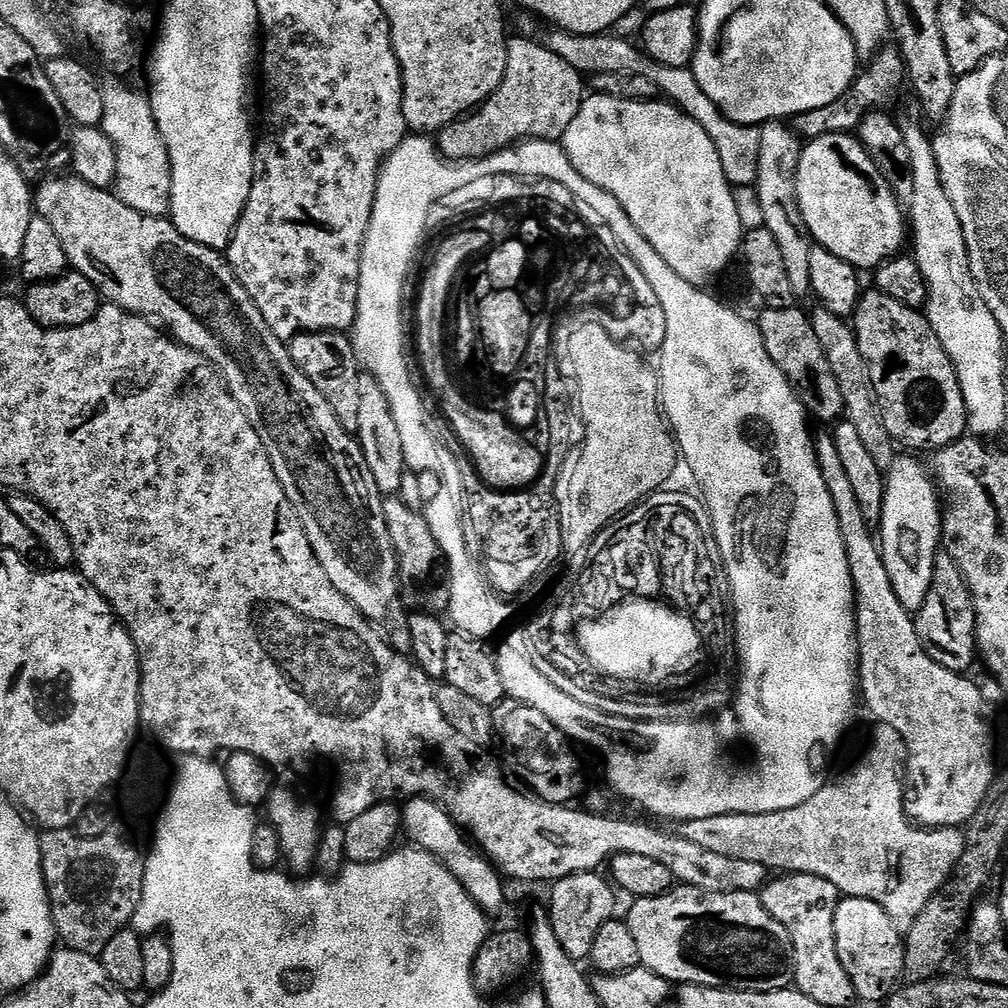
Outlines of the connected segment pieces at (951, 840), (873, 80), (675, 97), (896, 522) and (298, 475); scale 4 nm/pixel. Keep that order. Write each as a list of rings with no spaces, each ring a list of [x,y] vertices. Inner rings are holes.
[[[879,722],[874,726],[856,762],[844,769],[836,780],[829,779],[808,802],[776,813],[728,813],[682,820],[675,825],[674,831],[687,841],[702,846],[702,850],[722,854],[725,858],[762,862],[762,866],[769,870],[779,870],[784,874],[801,872],[826,878],[826,882],[834,882],[843,897],[877,902],[890,915],[895,928],[906,934],[926,902],[953,875],[964,849],[964,833],[957,828],[922,829],[911,823],[904,812],[903,780],[908,764],[905,740],[892,726]]]
[[[884,46],[876,55],[867,61],[868,69],[861,71],[851,86],[842,94],[842,98],[834,98],[830,106],[821,106],[818,110],[810,110],[798,114],[794,118],[794,131],[805,141],[825,136],[831,132],[855,133],[860,126],[860,119],[869,112],[887,109],[887,104],[896,96],[900,87],[905,87],[906,73],[900,49],[895,46]]]
[[[523,10],[510,18],[519,37],[528,40],[535,40],[540,46],[546,47],[554,54],[558,54],[564,61],[574,66],[581,75],[593,76],[598,73],[616,73],[627,75],[641,75],[642,78],[649,79],[658,86],[661,95],[664,95],[671,103],[675,104],[679,110],[684,111],[688,117],[698,122],[706,134],[709,134],[711,141],[718,150],[722,161],[723,172],[733,187],[736,187],[736,205],[738,214],[744,221],[745,229],[763,228],[762,202],[758,202],[758,194],[752,185],[757,178],[759,143],[761,141],[760,131],[755,125],[738,124],[728,120],[721,114],[720,109],[714,102],[707,98],[705,91],[698,86],[697,79],[694,78],[689,67],[666,67],[658,62],[654,62],[649,56],[636,45],[630,44],[624,38],[618,38],[616,34],[598,34],[592,36],[574,35],[564,29],[552,29],[541,26],[539,19],[531,12]],[[748,186],[748,188],[739,188]]]
[[[897,455],[891,467],[886,471],[884,505],[882,506],[882,518],[878,525],[878,543],[880,557],[884,560],[886,574],[890,574],[890,586],[894,590],[894,594],[898,594],[898,602],[902,602],[902,606],[907,612],[915,614],[926,602],[926,594],[930,590],[936,558],[942,548],[942,496],[929,469],[925,465],[924,469],[912,457],[915,455],[904,455],[908,456]]]
[[[64,174],[59,178],[52,178],[41,183],[34,192],[34,208],[38,215],[46,218],[46,222],[50,222],[50,226],[54,226],[54,230],[58,234],[58,242],[62,242],[62,250],[66,250],[69,265],[75,271],[83,274],[98,289],[101,297],[109,305],[122,308],[124,311],[132,313],[133,316],[143,316],[159,322],[177,344],[184,344],[190,350],[202,354],[216,367],[217,372],[220,373],[220,379],[227,384],[228,392],[234,398],[234,402],[238,402],[238,406],[242,406],[242,414],[246,414],[246,418],[250,418],[250,426],[254,426],[254,430],[258,430],[258,438],[262,438],[262,446],[266,446],[266,454],[274,466],[274,474],[278,474],[278,482],[282,482],[282,490],[286,490],[286,498],[290,502],[290,506],[294,506],[294,510],[306,530],[306,538],[310,538],[310,546],[314,550],[322,570],[326,570],[326,578],[330,578],[330,582],[334,582],[336,589],[368,619],[368,623],[382,633],[395,652],[411,653],[412,639],[408,625],[410,612],[405,605],[404,597],[400,594],[400,571],[396,561],[396,551],[390,542],[390,534],[386,530],[384,500],[379,486],[374,482],[374,474],[370,474],[370,466],[366,466],[366,458],[360,449],[360,441],[354,438],[353,433],[341,426],[334,410],[330,410],[330,402],[326,402],[326,398],[322,398],[322,394],[318,394],[314,382],[310,382],[310,378],[306,378],[306,374],[302,374],[302,370],[298,370],[298,366],[294,366],[288,353],[287,343],[277,338],[270,330],[270,326],[266,326],[266,318],[262,318],[262,314],[258,314],[258,306],[254,306],[250,294],[246,294],[246,290],[238,282],[227,259],[217,249],[207,248],[186,238],[173,226],[171,219],[163,216],[144,216],[138,210],[126,206],[115,191],[90,186],[75,174]]]

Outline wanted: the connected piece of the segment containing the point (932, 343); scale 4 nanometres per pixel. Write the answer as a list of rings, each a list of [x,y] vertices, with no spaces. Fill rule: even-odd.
[[[869,290],[861,295],[856,304],[850,325],[856,333],[862,358],[869,366],[881,420],[893,441],[900,446],[905,444],[908,450],[935,450],[950,446],[955,440],[963,440],[968,432],[968,411],[962,398],[962,386],[958,382],[956,367],[946,354],[942,342],[938,342],[938,334],[934,334],[927,315],[915,308],[902,306],[902,302],[894,302],[894,298],[886,294]]]

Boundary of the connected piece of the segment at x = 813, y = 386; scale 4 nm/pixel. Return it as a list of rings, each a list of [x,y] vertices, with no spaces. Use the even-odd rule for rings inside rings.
[[[799,306],[790,308],[763,309],[758,327],[762,334],[762,342],[766,346],[766,354],[774,358],[778,370],[786,374],[790,386],[796,391],[796,397],[803,402],[809,417],[836,422],[845,415],[842,393],[838,390],[837,379],[826,362],[826,355],[822,352],[821,343],[811,325],[811,318],[807,311]]]

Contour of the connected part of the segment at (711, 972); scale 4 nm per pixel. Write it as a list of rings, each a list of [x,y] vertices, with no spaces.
[[[687,886],[673,887],[672,891],[660,896],[642,896],[631,901],[632,909],[626,915],[626,923],[630,934],[634,934],[634,942],[638,942],[640,963],[650,969],[655,976],[663,980],[682,984],[701,984],[703,988],[729,988],[739,992],[777,992],[789,987],[794,980],[794,950],[790,942],[790,934],[786,934],[786,926],[778,922],[762,906],[759,895],[755,892],[703,892]]]

